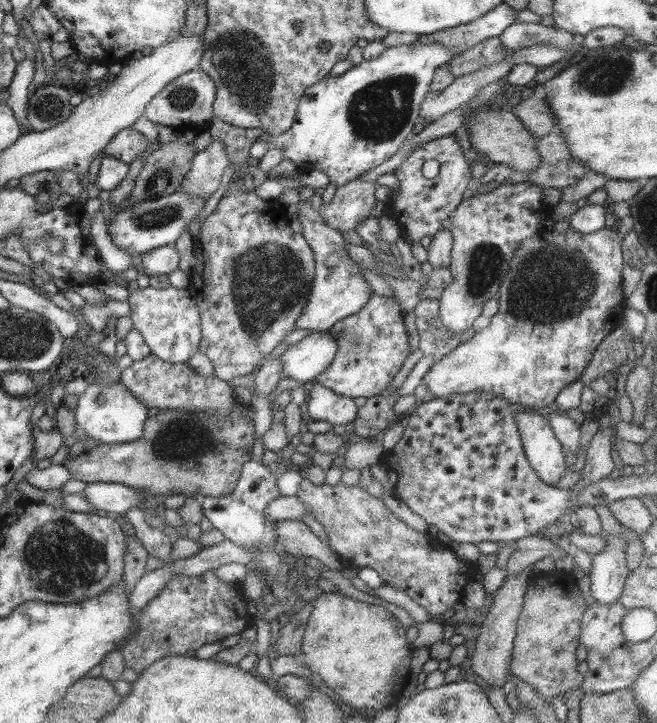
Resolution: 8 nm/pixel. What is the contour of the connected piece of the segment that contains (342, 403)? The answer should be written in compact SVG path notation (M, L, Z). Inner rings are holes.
M319 383L307 390L307 416L311 420L323 420L329 424L347 424L356 417L355 403L352 398L331 392Z

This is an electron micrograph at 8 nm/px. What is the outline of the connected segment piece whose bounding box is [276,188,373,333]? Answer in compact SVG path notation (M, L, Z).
M298 189L283 190L276 200L284 211L294 217L301 227L301 237L311 249L313 255L314 276L311 282L308 302L303 307L300 317L296 318L295 329L309 330L310 333L325 333L339 319L355 314L367 302L373 294L369 285L365 282L364 276L359 270L359 266L347 257L345 243L342 234L335 231L323 222L319 212L312 210L308 202L299 200Z

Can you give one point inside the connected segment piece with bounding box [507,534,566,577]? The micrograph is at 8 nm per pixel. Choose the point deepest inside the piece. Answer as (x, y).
(528, 550)

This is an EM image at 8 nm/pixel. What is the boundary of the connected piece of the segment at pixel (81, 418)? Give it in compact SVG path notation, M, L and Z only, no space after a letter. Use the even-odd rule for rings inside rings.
M89 380L86 389L77 397L74 419L79 433L90 436L98 444L110 445L139 438L147 420L147 410L148 408L126 390L123 384L115 382L109 386L99 386Z

